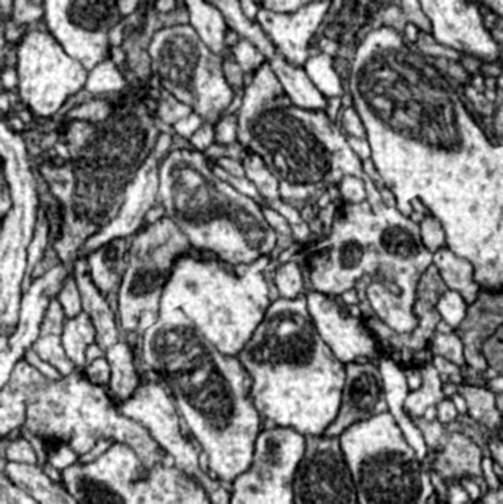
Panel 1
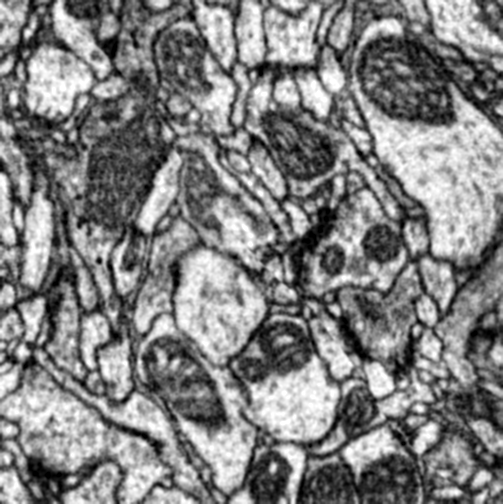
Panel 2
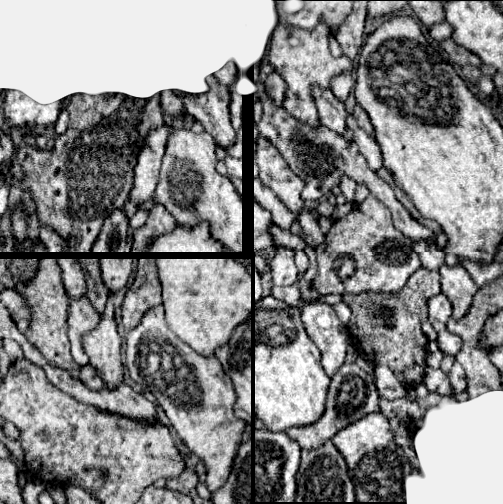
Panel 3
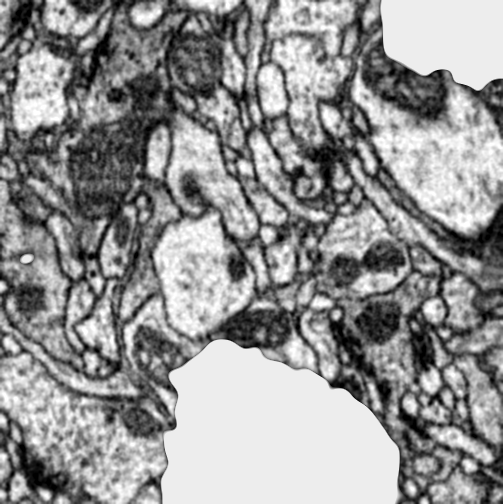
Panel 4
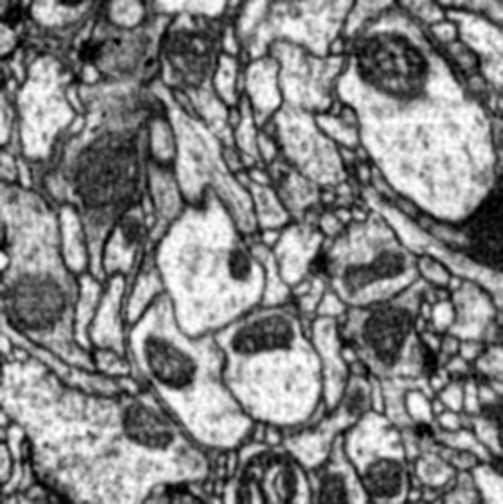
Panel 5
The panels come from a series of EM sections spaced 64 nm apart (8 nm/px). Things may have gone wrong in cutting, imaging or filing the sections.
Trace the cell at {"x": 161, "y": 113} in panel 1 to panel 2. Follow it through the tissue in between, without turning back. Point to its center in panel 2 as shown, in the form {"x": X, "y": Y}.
{"x": 178, "y": 105}

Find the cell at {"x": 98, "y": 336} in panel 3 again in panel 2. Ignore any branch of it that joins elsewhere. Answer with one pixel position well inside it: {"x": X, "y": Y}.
{"x": 114, "y": 359}

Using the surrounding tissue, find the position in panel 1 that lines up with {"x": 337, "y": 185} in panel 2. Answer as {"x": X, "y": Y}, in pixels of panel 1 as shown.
{"x": 336, "y": 193}

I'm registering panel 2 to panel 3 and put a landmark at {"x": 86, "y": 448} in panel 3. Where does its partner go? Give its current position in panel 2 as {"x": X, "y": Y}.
{"x": 88, "y": 450}

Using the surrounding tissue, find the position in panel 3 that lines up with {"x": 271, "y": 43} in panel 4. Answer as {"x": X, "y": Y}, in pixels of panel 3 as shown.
{"x": 273, "y": 44}

